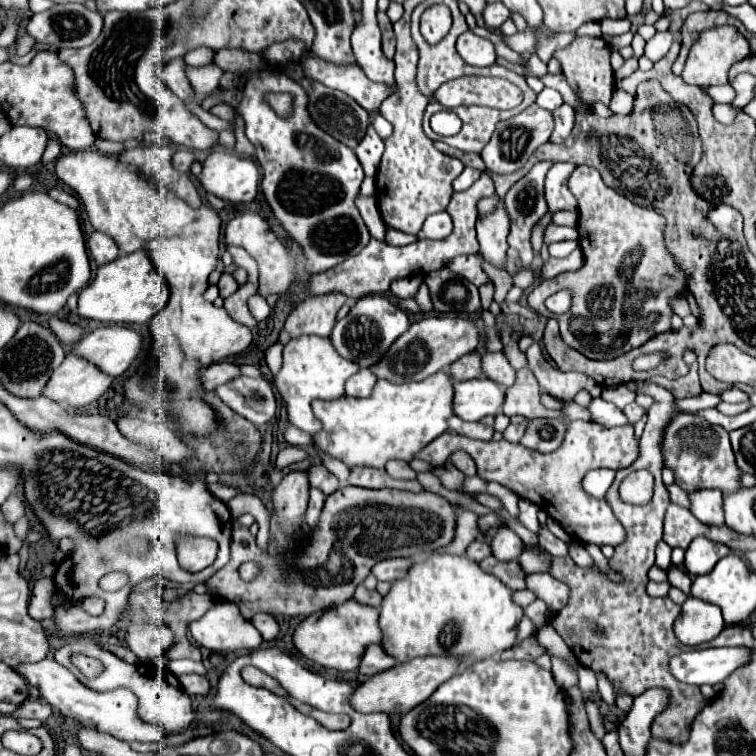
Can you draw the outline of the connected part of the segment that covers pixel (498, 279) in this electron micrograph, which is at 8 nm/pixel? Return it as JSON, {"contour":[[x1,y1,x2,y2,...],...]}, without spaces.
{"contour":[[483,262,483,269,494,283,494,300,501,306,513,285,513,279,507,272,497,269,487,262]]}

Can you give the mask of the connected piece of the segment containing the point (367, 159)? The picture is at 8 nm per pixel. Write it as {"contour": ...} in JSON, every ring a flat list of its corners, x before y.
{"contour":[[369,126,369,134,365,136,365,140,361,142,361,146,357,146,355,154,365,170,365,176,373,176,377,166,379,166,381,157,384,152,384,141,377,136,377,132]]}

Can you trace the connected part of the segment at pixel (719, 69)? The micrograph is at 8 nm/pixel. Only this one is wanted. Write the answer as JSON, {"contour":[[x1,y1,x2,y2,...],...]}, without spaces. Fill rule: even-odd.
{"contour":[[719,26,719,28,713,28,713,30,705,30,705,34,701,34,701,38,697,40,697,44,689,52,689,58,687,58,687,64,685,64,685,70,683,70,681,78,687,84,697,84,701,88,727,82,729,68,735,62,747,58,749,54,751,54,749,52,749,44,737,32,737,28,733,28,733,26]]}

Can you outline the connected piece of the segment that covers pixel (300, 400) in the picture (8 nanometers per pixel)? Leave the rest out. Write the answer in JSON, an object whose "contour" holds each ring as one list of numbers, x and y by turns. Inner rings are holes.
{"contour":[[301,336,293,342,289,342,283,350,283,366,281,372,275,380,275,386,281,400,287,406,287,420,289,424,293,424,295,428,315,436,321,432,321,422,319,418,313,414,311,402,313,400,335,400,345,396,345,382,359,370,359,366,355,362,349,362,345,358,341,358,335,350,333,344,329,342,329,338,321,338,319,336]]}

